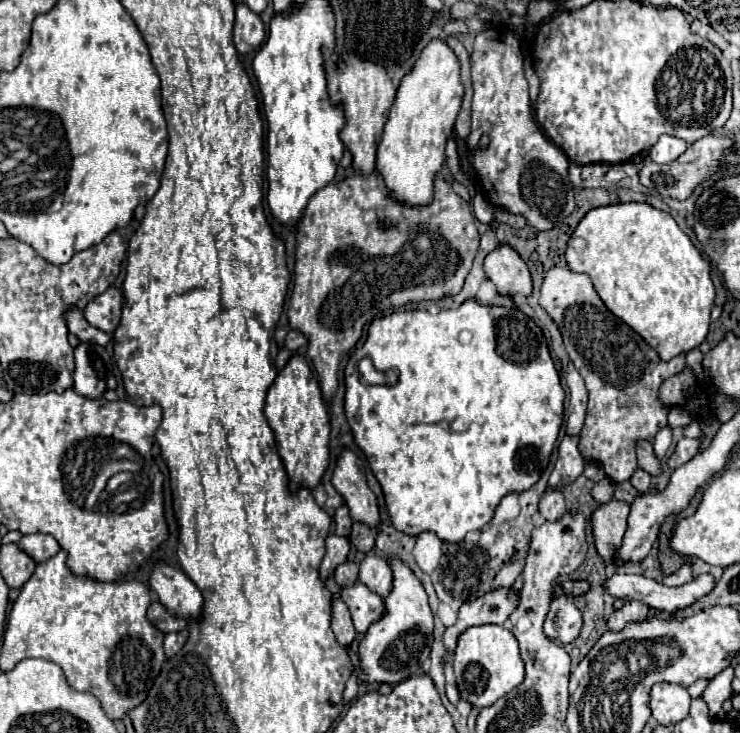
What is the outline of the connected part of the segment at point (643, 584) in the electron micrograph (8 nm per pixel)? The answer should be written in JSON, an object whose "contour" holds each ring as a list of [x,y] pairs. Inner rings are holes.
{"contour":[[[709,572],[693,578],[691,582],[683,584],[683,586],[677,586],[677,588],[667,588],[645,576],[615,574],[613,578],[607,580],[607,590],[615,598],[643,600],[651,608],[663,610],[669,614],[673,614],[675,610],[689,608],[691,604],[695,604],[697,600],[707,596],[713,588],[715,588],[715,576]]]}

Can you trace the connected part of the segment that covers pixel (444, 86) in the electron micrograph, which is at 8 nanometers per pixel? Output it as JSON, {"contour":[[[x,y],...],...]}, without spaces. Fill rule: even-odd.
{"contour":[[[433,38],[401,80],[377,150],[375,166],[381,172],[387,188],[391,188],[395,200],[403,200],[405,204],[431,202],[433,178],[443,166],[445,142],[453,132],[461,104],[463,82],[459,58],[445,40]]]}

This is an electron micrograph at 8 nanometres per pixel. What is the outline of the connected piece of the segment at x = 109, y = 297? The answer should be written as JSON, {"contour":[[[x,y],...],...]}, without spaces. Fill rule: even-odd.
{"contour":[[[111,286],[103,294],[99,294],[95,300],[91,300],[87,308],[83,310],[83,314],[91,326],[107,334],[113,334],[113,330],[117,328],[121,320],[121,306],[123,306],[123,292],[121,288]]]}

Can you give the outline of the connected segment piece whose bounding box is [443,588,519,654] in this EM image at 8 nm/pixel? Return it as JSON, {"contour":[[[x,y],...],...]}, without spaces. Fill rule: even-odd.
{"contour":[[[495,590],[489,592],[487,596],[467,602],[463,604],[463,608],[459,610],[459,618],[453,626],[449,626],[445,630],[445,648],[449,654],[453,654],[459,636],[471,628],[471,626],[479,626],[479,624],[503,624],[507,620],[507,616],[515,610],[519,602],[517,592],[509,590]]]}

